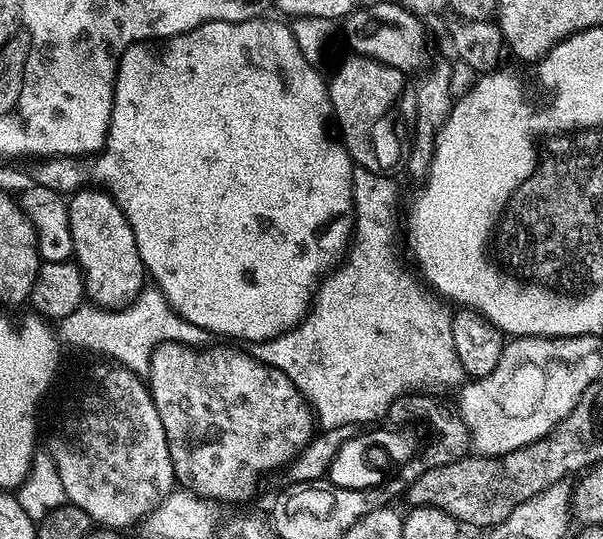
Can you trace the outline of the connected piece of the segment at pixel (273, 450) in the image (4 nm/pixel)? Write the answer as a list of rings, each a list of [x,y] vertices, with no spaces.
[[[164,343],[155,348],[155,353],[151,358],[149,390],[157,409],[157,417],[161,417],[161,425],[165,429],[165,441],[169,445],[169,457],[173,461],[176,484],[180,488],[189,490],[194,495],[202,495],[206,499],[213,499],[221,503],[222,501],[225,503],[243,503],[254,493],[257,479],[265,471],[273,471],[279,466],[282,468],[290,463],[295,458],[295,452],[300,451],[304,445],[311,442],[317,423],[303,395],[289,381],[289,377],[285,373],[281,373],[281,369],[260,362],[252,354],[242,355],[241,352],[233,351],[229,347],[232,346],[227,345],[227,348],[213,347],[209,351],[203,351],[207,349],[194,349],[179,343]]]

